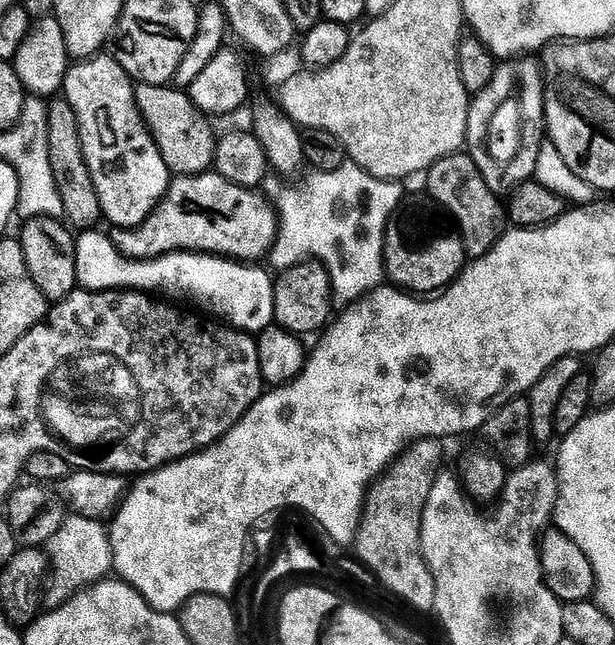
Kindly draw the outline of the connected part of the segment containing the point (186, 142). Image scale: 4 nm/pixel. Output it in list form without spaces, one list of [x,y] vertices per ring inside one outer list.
[[[141,84],[136,88],[136,104],[140,107],[144,124],[152,131],[154,142],[173,177],[202,176],[215,165],[218,132],[212,129],[213,121],[205,116],[203,110],[192,101],[192,97],[187,91],[175,86]]]

